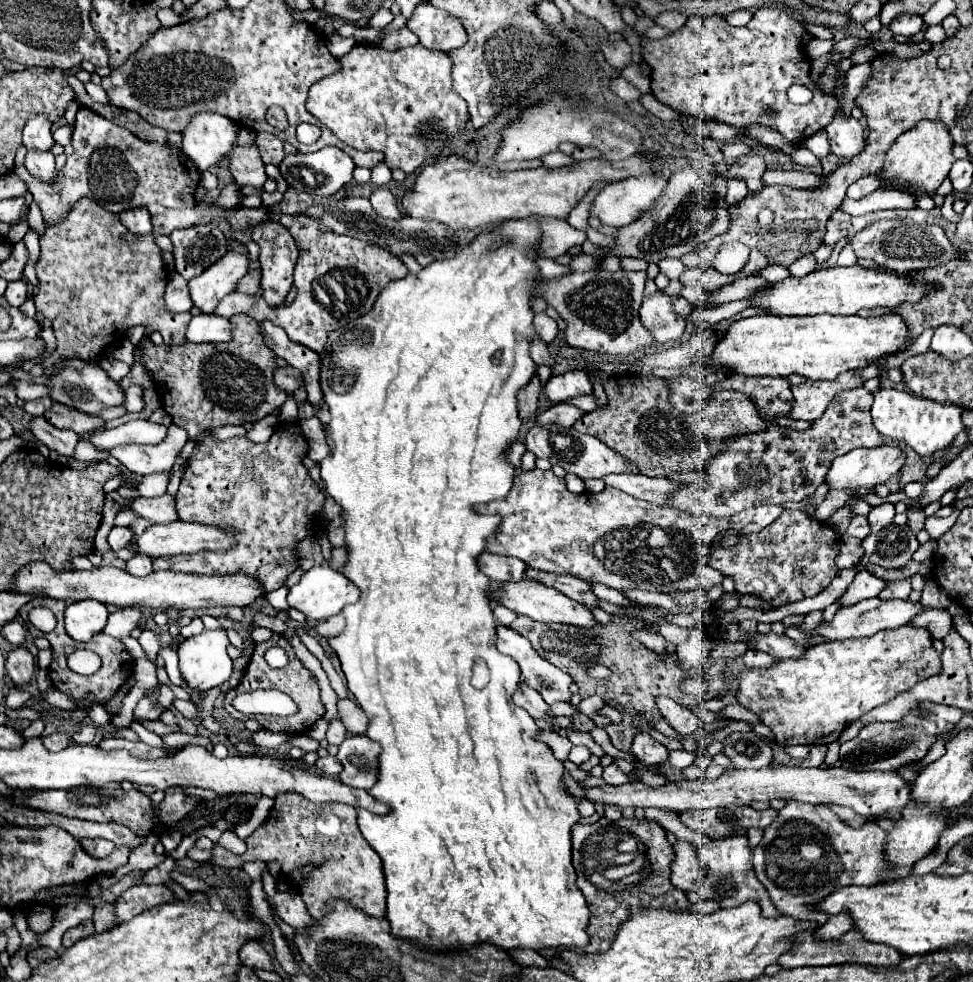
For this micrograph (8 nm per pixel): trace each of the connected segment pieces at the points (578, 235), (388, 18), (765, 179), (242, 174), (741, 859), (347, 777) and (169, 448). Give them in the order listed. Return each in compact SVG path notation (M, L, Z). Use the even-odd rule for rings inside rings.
M546 218L542 220L542 256L546 258L558 258L568 254L572 248L582 248L582 244L588 240L584 230L572 228L566 220L558 218Z
M386 7L380 8L380 10L378 10L376 14L374 14L374 17L372 17L369 20L367 27L372 27L375 29L384 28L390 22L392 22L393 19L394 19L394 16L392 12L390 11L390 9Z
M766 170L762 174L762 184L764 186L772 186L772 184L780 184L780 186L792 186L792 188L816 188L820 186L820 178L816 174L806 174L806 172L798 172L798 170Z
M238 146L230 154L230 172L240 186L264 186L266 170L256 146Z
M738 830L730 838L724 838L724 840L712 840L704 850L700 850L700 858L702 858L704 866L708 868L706 880L702 884L702 890L706 892L706 898L716 900L724 908L740 906L740 904L752 900L752 902L760 904L762 916L782 916L782 912L778 912L774 908L774 902L770 900L766 888L754 876L750 856L752 856L752 852L748 848L748 838L746 838L744 830Z
M364 734L346 736L338 748L338 760L344 766L338 778L354 788L372 788L378 776L378 752L380 746Z
M172 424L168 428L168 436L160 444L154 444L154 446L128 444L128 446L120 446L120 448L112 448L110 454L118 462L122 462L130 472L148 476L148 474L170 472L176 456L180 454L180 450L184 448L186 442L188 442L186 430Z

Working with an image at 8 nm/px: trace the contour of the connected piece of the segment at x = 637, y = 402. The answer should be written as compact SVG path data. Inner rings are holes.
M616 374L610 382L606 382L606 394L608 394L608 406L602 410L594 410L584 414L576 424L574 430L582 434L590 434L598 440L602 440L608 448L618 452L626 462L638 464L640 474L644 476L668 476L670 472L688 472L688 470L706 470L708 462L714 458L716 452L722 450L720 438L746 434L746 432L758 432L766 428L766 422L758 418L752 402L740 394L740 392L714 392L714 400L704 410L704 420L698 416L688 416L676 412L668 402L668 380L664 378L628 378L630 374L622 376Z

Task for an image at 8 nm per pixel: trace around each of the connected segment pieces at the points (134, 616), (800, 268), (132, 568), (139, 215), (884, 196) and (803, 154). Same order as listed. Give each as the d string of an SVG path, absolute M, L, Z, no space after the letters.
M120 608L114 614L110 614L104 632L116 640L122 640L130 636L130 632L140 624L140 618L142 618L140 608Z
M808 254L800 260L796 260L788 270L790 270L792 276L806 276L806 274L814 272L814 268L816 268L816 260L813 254Z
M134 556L126 562L126 572L132 576L146 576L152 572L152 560L148 556Z
M134 208L130 212L122 212L120 220L134 234L148 234L152 230L150 212L146 208Z
M876 190L862 200L850 200L846 198L840 208L848 212L850 216L862 216L874 210L886 210L886 208L916 208L916 196L910 192L900 190Z
M800 148L792 154L792 162L798 164L798 166L816 166L820 164L820 160L808 150L808 148Z

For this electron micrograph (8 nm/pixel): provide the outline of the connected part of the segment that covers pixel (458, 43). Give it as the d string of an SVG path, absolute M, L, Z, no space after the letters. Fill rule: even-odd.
M430 2L420 4L406 26L420 38L422 46L442 52L462 48L468 40L462 22L446 10L434 8Z

